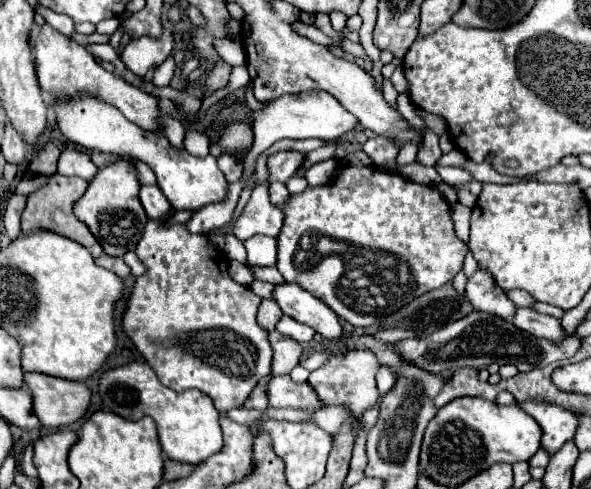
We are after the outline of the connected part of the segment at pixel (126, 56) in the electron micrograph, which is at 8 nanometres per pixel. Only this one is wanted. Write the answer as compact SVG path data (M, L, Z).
M165 30L155 40L149 36L131 40L125 46L121 60L131 72L135 72L137 76L145 76L151 66L159 66L165 62L165 58L171 54L171 48L173 48L173 36L171 32Z

